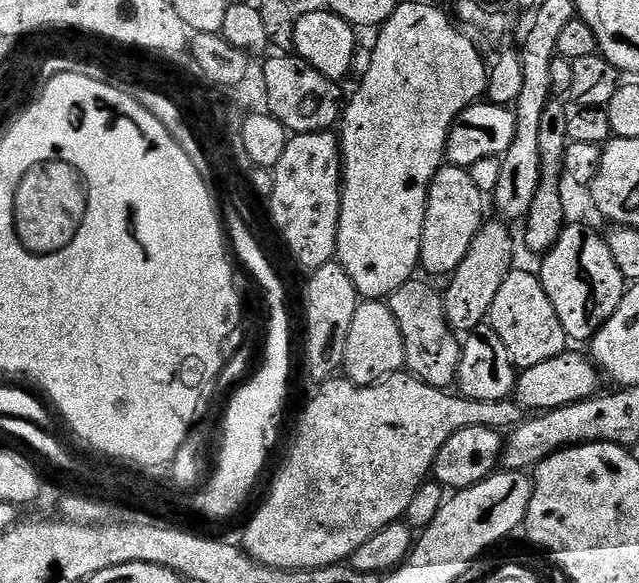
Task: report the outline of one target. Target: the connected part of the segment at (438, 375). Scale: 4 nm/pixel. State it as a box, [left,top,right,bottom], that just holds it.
[387,279,461,387]

